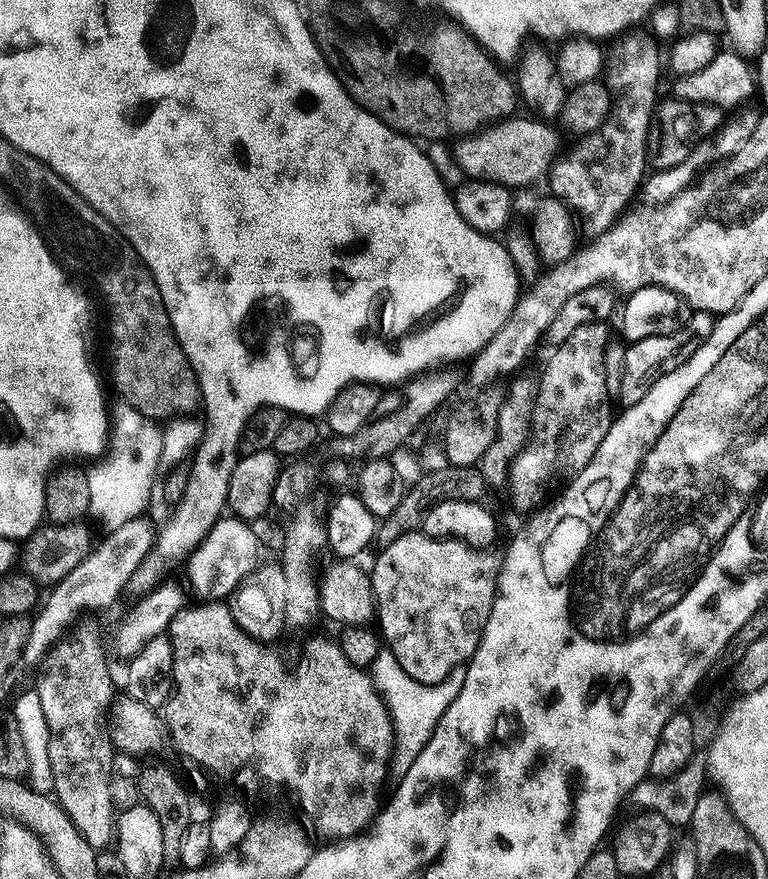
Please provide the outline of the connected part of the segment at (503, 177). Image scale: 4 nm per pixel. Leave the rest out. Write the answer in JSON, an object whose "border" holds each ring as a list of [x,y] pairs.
{"border":[[[538,118],[520,119],[501,120],[499,124],[491,125],[474,136],[463,137],[455,145],[456,160],[465,177],[494,182],[509,190],[524,188],[535,180],[543,181],[547,177],[561,155],[560,136],[551,128],[551,123]]]}

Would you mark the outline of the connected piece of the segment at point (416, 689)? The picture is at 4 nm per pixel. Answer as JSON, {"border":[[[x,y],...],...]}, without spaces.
{"border":[[[381,650],[378,658],[370,669],[372,681],[376,683],[376,690],[384,697],[388,705],[388,712],[392,716],[393,731],[396,733],[396,743],[392,754],[391,767],[397,768],[397,773],[402,774],[410,770],[414,758],[422,754],[422,750],[428,745],[430,734],[438,726],[442,714],[446,714],[446,706],[454,702],[458,690],[462,690],[464,681],[464,668],[458,667],[449,674],[441,684],[420,684],[394,658],[394,654],[387,650]]]}

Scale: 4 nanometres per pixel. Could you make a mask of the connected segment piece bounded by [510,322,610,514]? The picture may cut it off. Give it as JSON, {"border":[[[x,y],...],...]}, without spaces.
{"border":[[[607,323],[578,326],[566,342],[555,345],[551,349],[552,357],[544,364],[544,373],[538,376],[536,405],[532,415],[532,430],[523,451],[516,456],[510,473],[510,489],[512,488],[512,504],[523,514],[539,509],[545,503],[544,495],[551,484],[563,485],[576,476],[588,465],[590,458],[602,446],[602,438],[606,438],[610,415],[608,405],[610,399],[606,390],[606,354],[610,347]]]}

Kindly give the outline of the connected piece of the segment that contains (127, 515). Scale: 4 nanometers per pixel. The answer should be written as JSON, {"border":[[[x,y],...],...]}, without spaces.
{"border":[[[127,406],[111,417],[110,443],[106,455],[93,472],[87,473],[90,486],[89,513],[101,516],[113,529],[145,515],[144,507],[152,494],[152,482],[157,477],[156,466],[162,449],[163,431],[157,421],[146,418],[138,410]]]}

